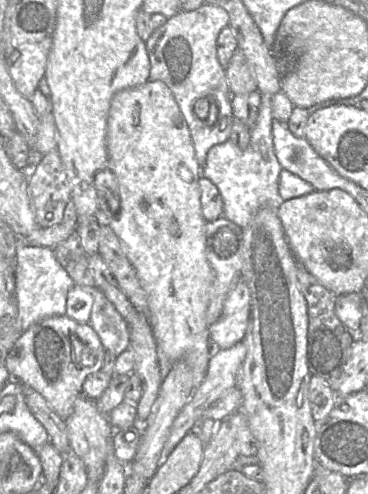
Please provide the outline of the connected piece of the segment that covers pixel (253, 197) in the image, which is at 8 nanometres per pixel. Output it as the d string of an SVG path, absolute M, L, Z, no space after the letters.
M261 94L258 118L250 131L248 146L241 149L230 139L216 144L208 151L206 162L201 169L201 175L208 178L221 194L224 203L222 217L241 228L247 226L261 208L278 207L284 202L278 188L282 167L273 146L271 96Z

